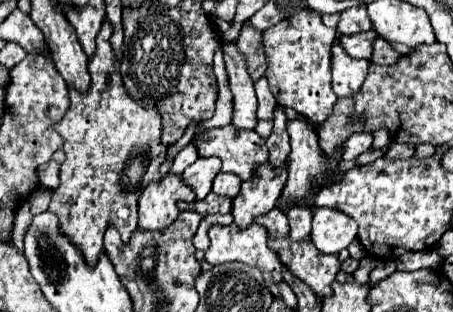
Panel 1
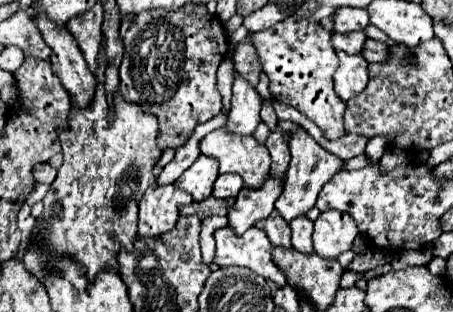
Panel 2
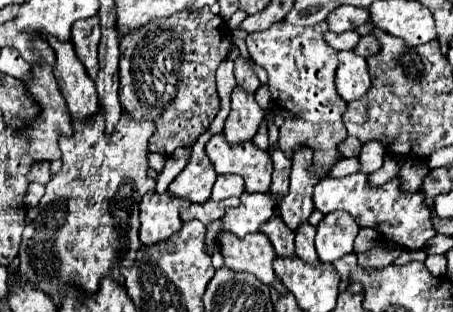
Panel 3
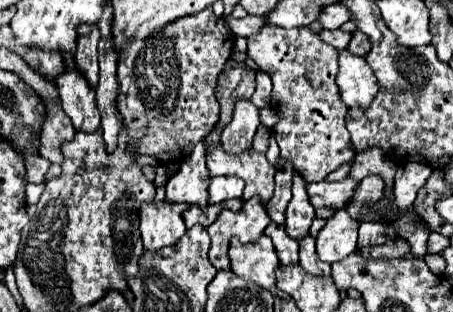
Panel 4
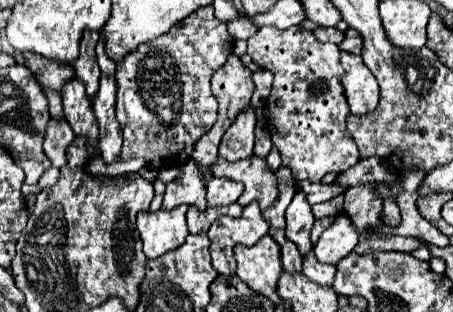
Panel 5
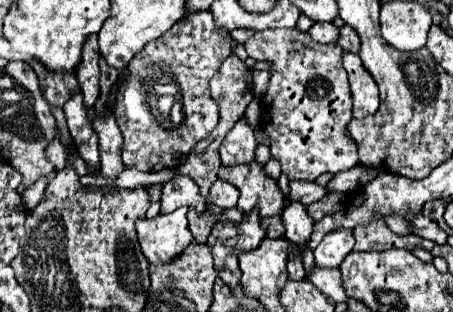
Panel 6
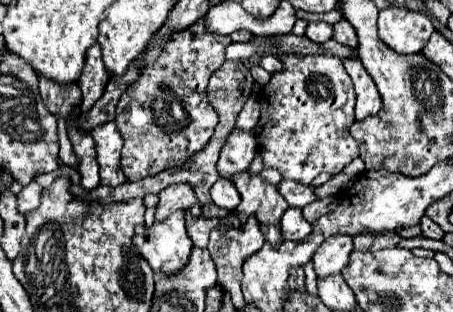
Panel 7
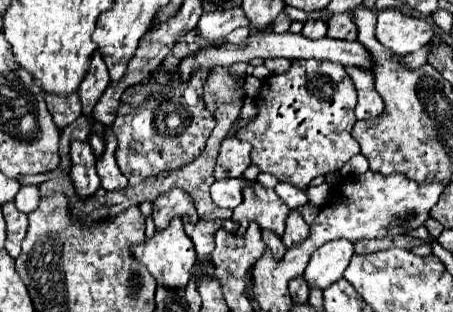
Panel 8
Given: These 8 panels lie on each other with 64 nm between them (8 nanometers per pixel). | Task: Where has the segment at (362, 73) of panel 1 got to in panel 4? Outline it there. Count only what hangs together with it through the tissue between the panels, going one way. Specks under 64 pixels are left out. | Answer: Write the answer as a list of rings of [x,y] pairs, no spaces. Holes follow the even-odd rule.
[[[340,50],[340,72],[336,84],[348,108],[368,108],[378,92],[378,80],[366,60],[346,50]]]

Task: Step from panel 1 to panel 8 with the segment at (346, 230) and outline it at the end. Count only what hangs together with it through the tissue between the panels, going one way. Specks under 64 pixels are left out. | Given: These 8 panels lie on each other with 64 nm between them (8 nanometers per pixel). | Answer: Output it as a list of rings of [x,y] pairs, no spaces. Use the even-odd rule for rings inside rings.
[[[332,240],[320,246],[304,272],[304,280],[310,288],[328,288],[328,284],[334,284],[342,278],[344,270],[350,264],[350,258],[354,254],[354,244],[348,240]]]

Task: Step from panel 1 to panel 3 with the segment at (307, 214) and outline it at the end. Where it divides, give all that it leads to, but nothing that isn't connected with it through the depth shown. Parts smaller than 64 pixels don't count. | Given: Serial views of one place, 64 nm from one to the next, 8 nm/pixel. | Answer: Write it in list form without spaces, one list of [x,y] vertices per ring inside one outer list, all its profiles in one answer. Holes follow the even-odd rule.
[[[308,222],[300,228],[300,232],[296,232],[296,254],[310,266],[320,266],[320,258],[316,256],[314,250],[314,234],[316,228],[312,228]]]

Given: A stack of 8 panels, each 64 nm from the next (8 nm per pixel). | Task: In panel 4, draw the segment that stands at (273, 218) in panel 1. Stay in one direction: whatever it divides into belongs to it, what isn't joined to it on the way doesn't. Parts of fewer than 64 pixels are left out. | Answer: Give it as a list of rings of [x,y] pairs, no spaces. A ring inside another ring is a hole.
[[[270,222],[268,228],[264,230],[264,234],[272,238],[274,248],[276,248],[276,252],[278,252],[278,258],[280,258],[280,264],[282,264],[282,266],[298,264],[298,242],[292,240],[282,226]]]

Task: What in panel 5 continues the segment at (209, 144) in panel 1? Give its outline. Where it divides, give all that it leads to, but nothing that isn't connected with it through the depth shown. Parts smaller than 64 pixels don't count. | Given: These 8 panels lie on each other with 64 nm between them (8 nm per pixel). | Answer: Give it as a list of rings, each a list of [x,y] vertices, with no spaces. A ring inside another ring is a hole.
[[[258,156],[240,162],[226,162],[224,158],[218,158],[212,166],[212,172],[216,178],[230,178],[244,184],[244,194],[238,198],[240,206],[248,206],[250,202],[258,200],[260,210],[266,210],[276,202],[276,176],[266,166],[266,160]]]

